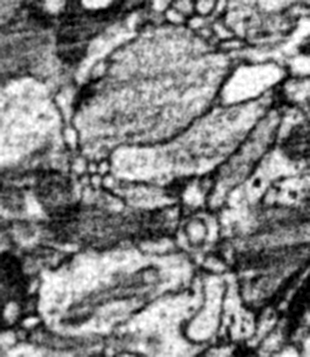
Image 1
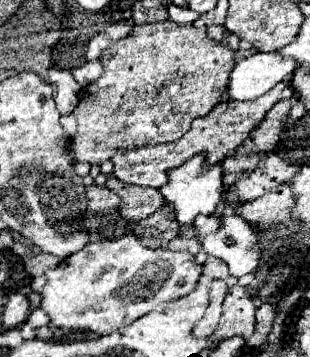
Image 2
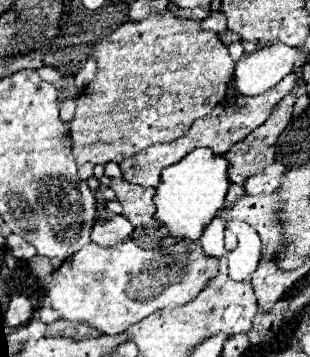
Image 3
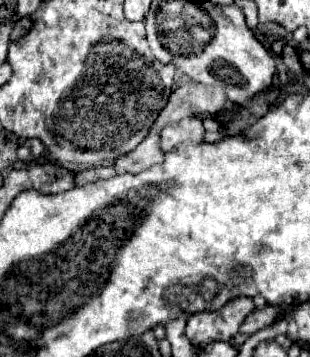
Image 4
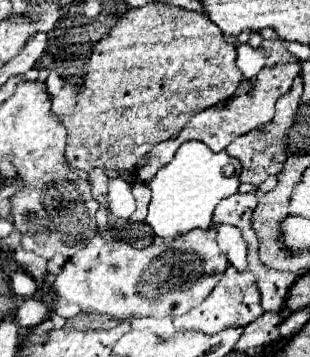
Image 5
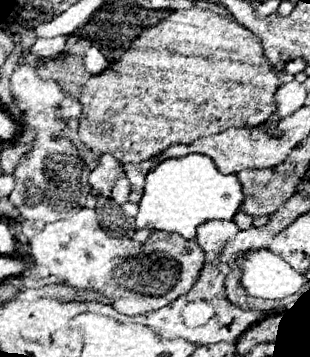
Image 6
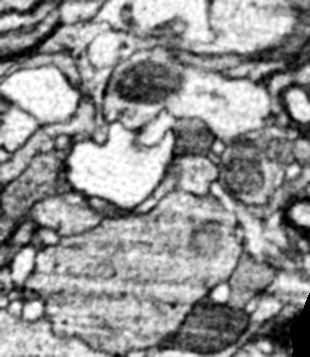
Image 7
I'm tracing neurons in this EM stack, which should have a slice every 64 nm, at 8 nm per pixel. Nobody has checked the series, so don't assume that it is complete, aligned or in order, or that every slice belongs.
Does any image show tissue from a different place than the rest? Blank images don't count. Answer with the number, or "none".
4

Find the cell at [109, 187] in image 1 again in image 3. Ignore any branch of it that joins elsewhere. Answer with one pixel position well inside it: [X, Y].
[139, 204]

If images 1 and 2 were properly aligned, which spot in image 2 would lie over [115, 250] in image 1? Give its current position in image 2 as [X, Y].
[115, 250]

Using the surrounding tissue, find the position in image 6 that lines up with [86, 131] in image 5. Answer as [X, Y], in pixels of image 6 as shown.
[105, 111]

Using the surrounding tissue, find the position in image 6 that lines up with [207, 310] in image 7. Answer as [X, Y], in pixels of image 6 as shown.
[113, 43]

